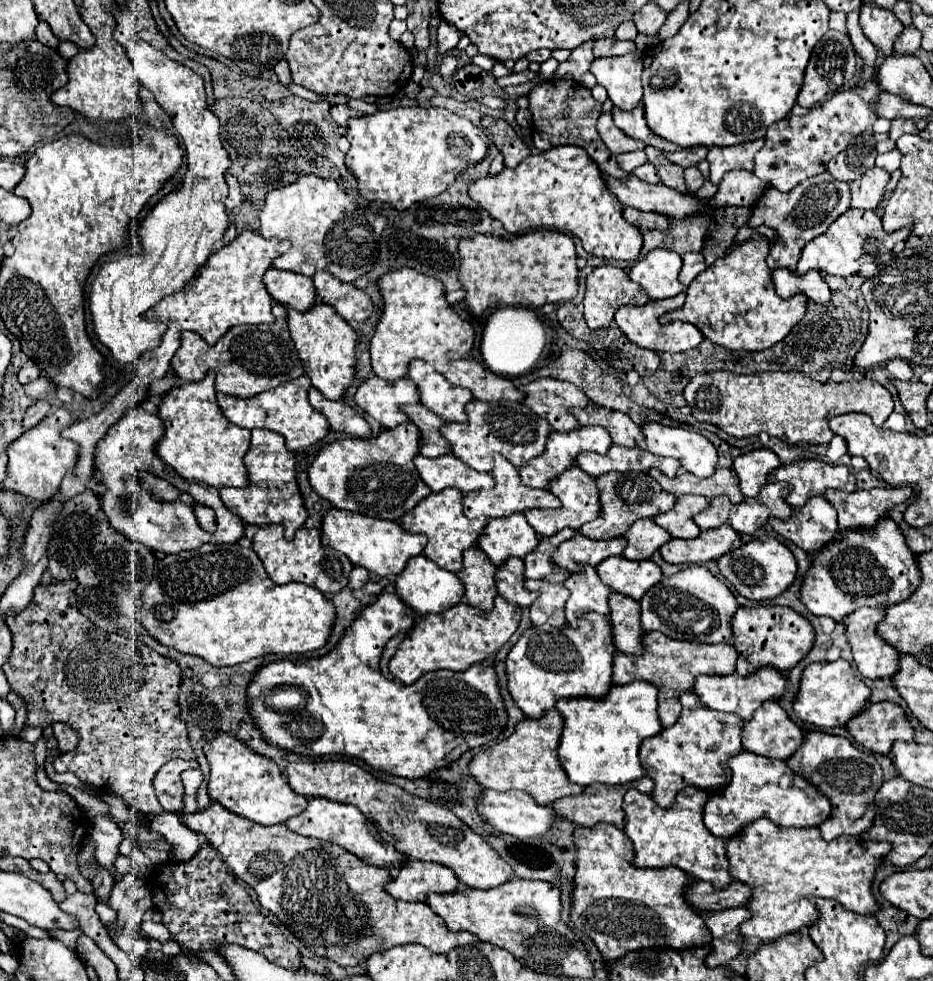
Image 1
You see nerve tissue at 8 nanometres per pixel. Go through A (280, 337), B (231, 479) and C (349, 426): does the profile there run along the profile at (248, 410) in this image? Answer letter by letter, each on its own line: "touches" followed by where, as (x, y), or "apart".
A: touches (259, 392)
B: touches (226, 417)
C: touches (316, 408)

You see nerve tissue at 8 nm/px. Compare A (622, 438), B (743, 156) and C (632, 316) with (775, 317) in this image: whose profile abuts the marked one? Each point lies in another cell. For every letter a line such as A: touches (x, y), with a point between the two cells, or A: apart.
A: apart
B: apart
C: touches (686, 322)

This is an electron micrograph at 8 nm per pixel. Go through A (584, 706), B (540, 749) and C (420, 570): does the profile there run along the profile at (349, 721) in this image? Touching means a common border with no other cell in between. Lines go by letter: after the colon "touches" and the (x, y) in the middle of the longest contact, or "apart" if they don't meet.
A: apart
B: touches (491, 744)
C: touches (406, 604)

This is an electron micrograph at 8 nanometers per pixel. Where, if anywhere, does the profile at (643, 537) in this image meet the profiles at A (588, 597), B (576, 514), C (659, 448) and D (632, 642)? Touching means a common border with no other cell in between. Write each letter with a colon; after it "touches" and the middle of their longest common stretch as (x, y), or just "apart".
A: apart
B: apart
C: apart
D: apart

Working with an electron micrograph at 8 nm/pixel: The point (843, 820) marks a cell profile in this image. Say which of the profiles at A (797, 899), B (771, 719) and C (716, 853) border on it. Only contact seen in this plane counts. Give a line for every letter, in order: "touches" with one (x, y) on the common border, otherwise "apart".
A: touches (837, 836)
B: touches (798, 749)
C: apart

